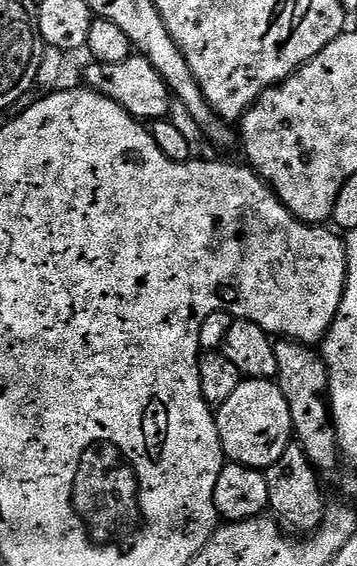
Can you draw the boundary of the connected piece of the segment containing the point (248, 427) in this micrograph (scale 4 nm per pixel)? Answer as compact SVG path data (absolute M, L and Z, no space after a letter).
M242 379L241 384L216 409L217 433L226 461L242 464L248 468L264 470L279 462L283 450L294 439L291 410L283 390L273 380Z

